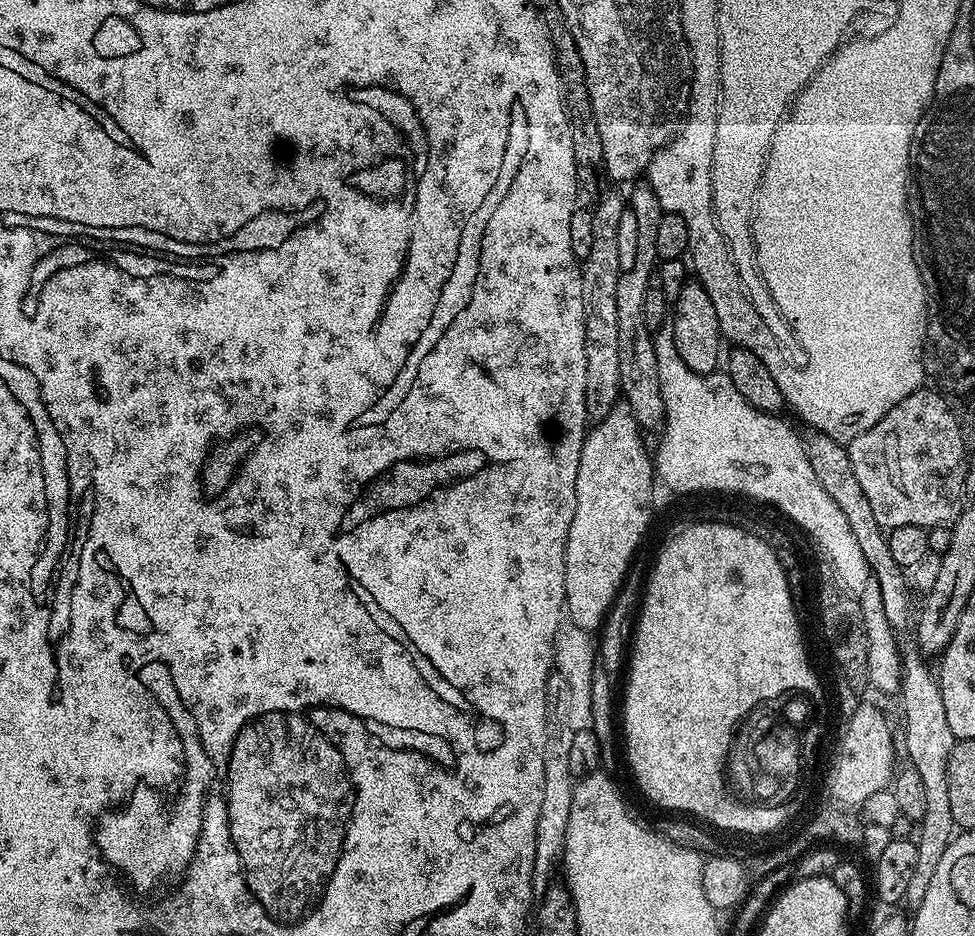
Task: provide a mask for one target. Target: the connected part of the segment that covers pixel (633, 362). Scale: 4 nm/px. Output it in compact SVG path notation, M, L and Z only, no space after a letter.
M647 182L635 185L636 189L630 196L630 220L636 223L636 253L632 256L632 265L625 267L618 278L618 294L614 294L614 302L618 302L618 374L620 375L620 390L623 401L640 423L641 429L659 429L664 423L664 403L662 390L658 386L658 360L656 358L656 341L653 329L646 326L642 314L642 302L646 302L646 290L654 280L654 269L658 264L658 257L654 250L654 238L658 235L658 222L662 222L665 210L658 202L654 190Z

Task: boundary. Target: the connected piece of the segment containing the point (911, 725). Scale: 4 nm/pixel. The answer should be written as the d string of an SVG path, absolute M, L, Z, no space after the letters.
M905 651L902 656L898 700L904 707L904 752L908 755L907 763L918 770L922 786L926 789L926 814L918 822L918 835L915 837L918 862L914 866L914 878L910 878L910 890L906 890L904 895L904 900L915 906L922 902L922 898L926 898L930 878L934 870L938 870L938 862L942 862L942 854L946 854L946 846L957 831L954 814L950 814L948 785L950 750L954 750L957 738L954 730L950 730L946 705L942 702L942 690L933 669L932 672L928 669L929 661L919 651L911 651Z

